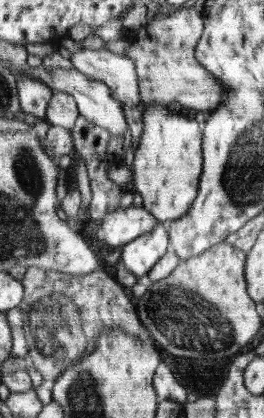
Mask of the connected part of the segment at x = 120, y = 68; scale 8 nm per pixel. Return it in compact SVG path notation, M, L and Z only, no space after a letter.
M83 48L71 53L70 60L79 72L107 84L129 112L138 111L141 96L135 64L131 58L114 54L106 48Z

